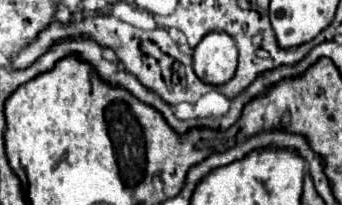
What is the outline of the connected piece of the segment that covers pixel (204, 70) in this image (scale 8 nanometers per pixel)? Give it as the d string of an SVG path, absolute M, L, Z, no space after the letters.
M213 30L193 48L195 74L207 84L225 84L237 68L237 46L227 32Z

